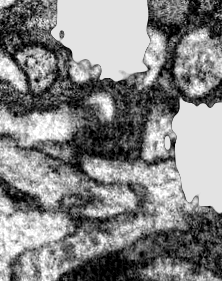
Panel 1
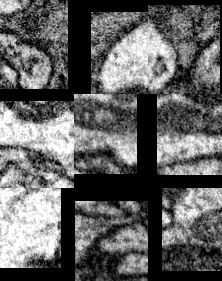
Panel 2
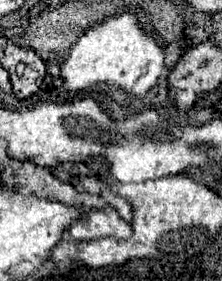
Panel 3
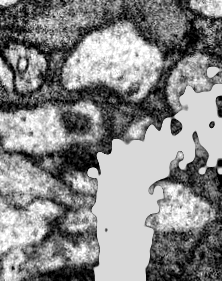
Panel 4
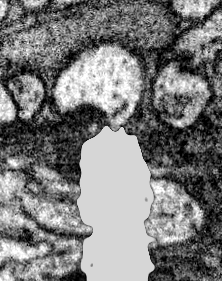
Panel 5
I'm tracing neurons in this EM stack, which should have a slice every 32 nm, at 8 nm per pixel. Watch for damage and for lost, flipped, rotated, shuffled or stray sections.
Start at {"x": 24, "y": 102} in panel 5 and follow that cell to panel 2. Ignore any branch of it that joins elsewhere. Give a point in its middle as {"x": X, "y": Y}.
{"x": 33, "y": 64}

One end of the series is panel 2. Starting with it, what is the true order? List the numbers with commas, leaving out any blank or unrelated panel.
2, 3, 4, 1, 5

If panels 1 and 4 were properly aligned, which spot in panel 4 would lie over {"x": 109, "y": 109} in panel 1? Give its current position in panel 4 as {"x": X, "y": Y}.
{"x": 93, "y": 122}

